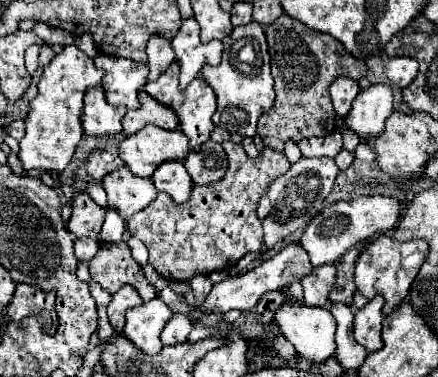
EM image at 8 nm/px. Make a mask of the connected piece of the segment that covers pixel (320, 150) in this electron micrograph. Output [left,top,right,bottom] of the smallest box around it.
[299,132,341,156]

